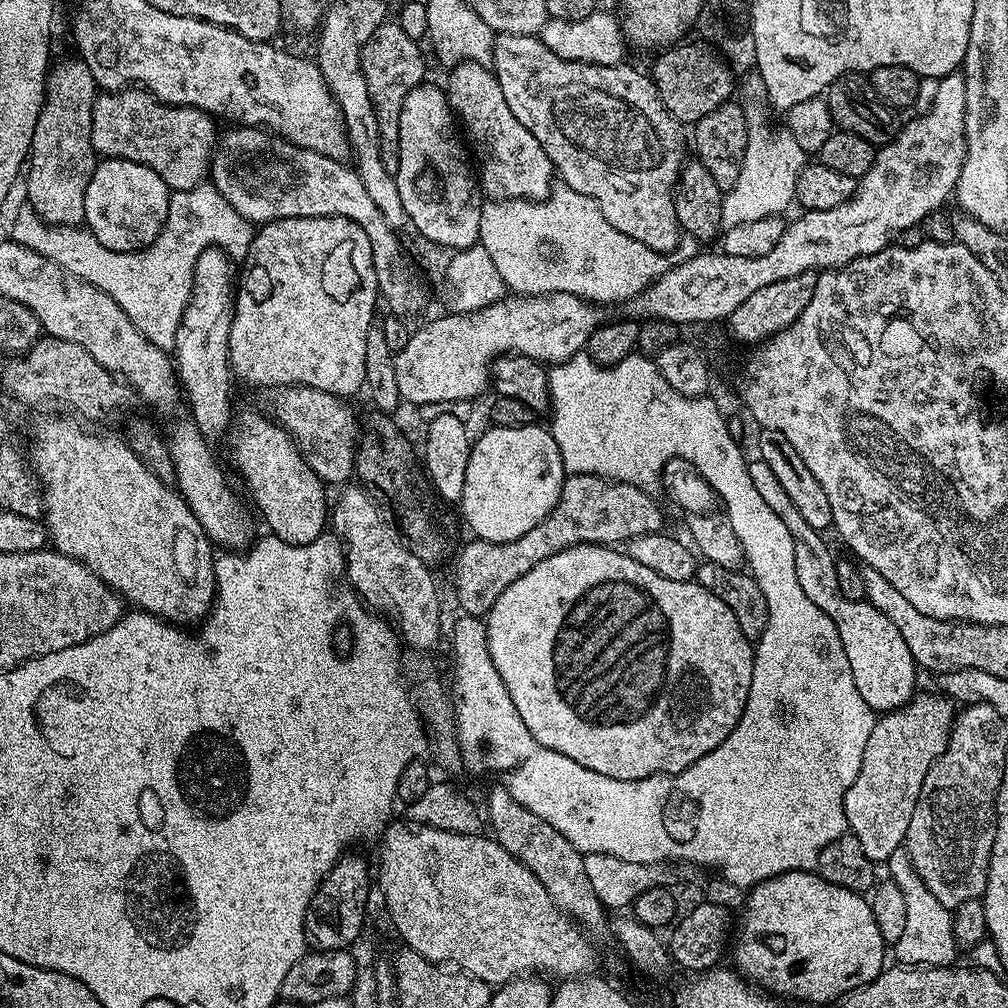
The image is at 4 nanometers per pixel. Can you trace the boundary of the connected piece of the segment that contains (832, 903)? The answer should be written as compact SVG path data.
M815 871L807 872L787 872L781 876L770 878L766 882L756 884L747 893L748 913L740 920L740 929L734 932L734 948L736 944L736 964L741 976L747 978L753 985L759 986L765 993L777 998L783 998L789 1002L795 1000L805 1000L808 1004L828 1004L845 997L857 988L865 988L870 982L874 982L886 967L884 961L884 951L886 945L882 934L878 934L878 922L874 922L872 905L861 893L851 892L842 886L834 886L834 882L826 882L821 876L816 875Z

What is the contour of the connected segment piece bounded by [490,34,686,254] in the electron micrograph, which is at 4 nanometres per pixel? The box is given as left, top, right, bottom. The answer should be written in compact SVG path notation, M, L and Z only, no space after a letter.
M500 34L492 45L490 65L502 86L502 95L514 118L538 138L550 158L555 175L563 187L586 194L602 210L602 218L650 250L672 254L682 239L675 217L675 192L681 168L686 163L684 136L679 120L662 106L656 83L647 71L628 68L627 63L598 66L558 58L536 36Z

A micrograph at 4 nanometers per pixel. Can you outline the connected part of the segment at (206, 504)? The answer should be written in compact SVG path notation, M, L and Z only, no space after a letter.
M191 418L176 420L172 429L166 432L166 443L170 450L170 458L174 462L176 479L174 486L180 496L187 502L188 508L198 518L202 530L213 545L225 544L228 550L244 550L253 543L252 524L244 513L238 497L232 493L223 472L212 457L209 441L205 440L198 426Z

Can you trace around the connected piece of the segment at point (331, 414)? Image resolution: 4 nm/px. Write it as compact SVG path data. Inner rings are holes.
M289 384L271 393L272 412L277 424L286 429L302 458L325 485L343 485L353 479L358 447L358 420L348 408L340 408L341 397L305 384Z

